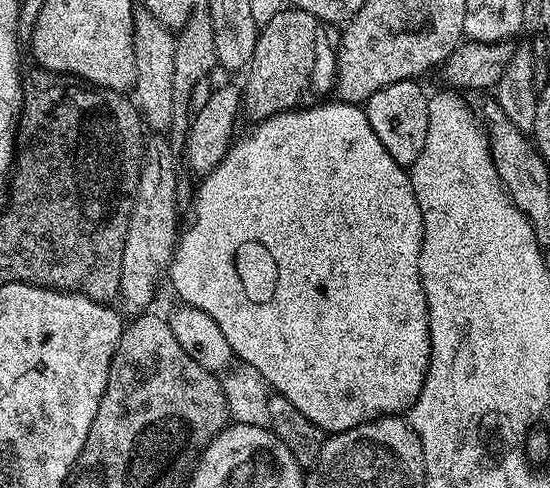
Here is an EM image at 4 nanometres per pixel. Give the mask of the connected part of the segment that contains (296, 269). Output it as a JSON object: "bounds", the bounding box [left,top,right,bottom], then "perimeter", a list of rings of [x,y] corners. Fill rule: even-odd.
{"bounds":[167,100,431,434],"perimeter":[[[325,100],[316,106],[273,114],[270,118],[258,121],[254,126],[257,127],[246,138],[238,137],[230,145],[223,156],[223,160],[217,163],[216,168],[210,174],[204,175],[200,179],[201,187],[198,188],[197,195],[193,198],[193,215],[190,216],[189,223],[186,226],[184,223],[173,252],[173,259],[169,261],[167,267],[167,278],[169,274],[169,282],[173,285],[174,292],[181,297],[180,301],[184,305],[194,306],[203,312],[207,312],[207,316],[211,316],[211,320],[215,320],[215,324],[219,324],[219,332],[223,332],[223,336],[227,340],[227,344],[233,349],[234,355],[244,365],[259,371],[276,393],[283,395],[287,400],[291,400],[291,404],[295,404],[295,408],[299,408],[299,412],[303,412],[303,416],[307,416],[307,420],[311,420],[311,424],[315,424],[323,432],[338,434],[344,430],[361,426],[365,422],[374,422],[377,418],[404,415],[409,407],[415,404],[419,392],[423,388],[423,380],[427,376],[429,357],[431,356],[429,309],[419,272],[419,256],[421,255],[421,241],[423,240],[423,216],[419,212],[419,204],[415,200],[415,192],[411,188],[411,180],[406,167],[399,165],[391,156],[391,152],[387,152],[387,148],[383,148],[383,140],[379,140],[379,136],[375,136],[364,109],[357,104],[340,100]]]}

